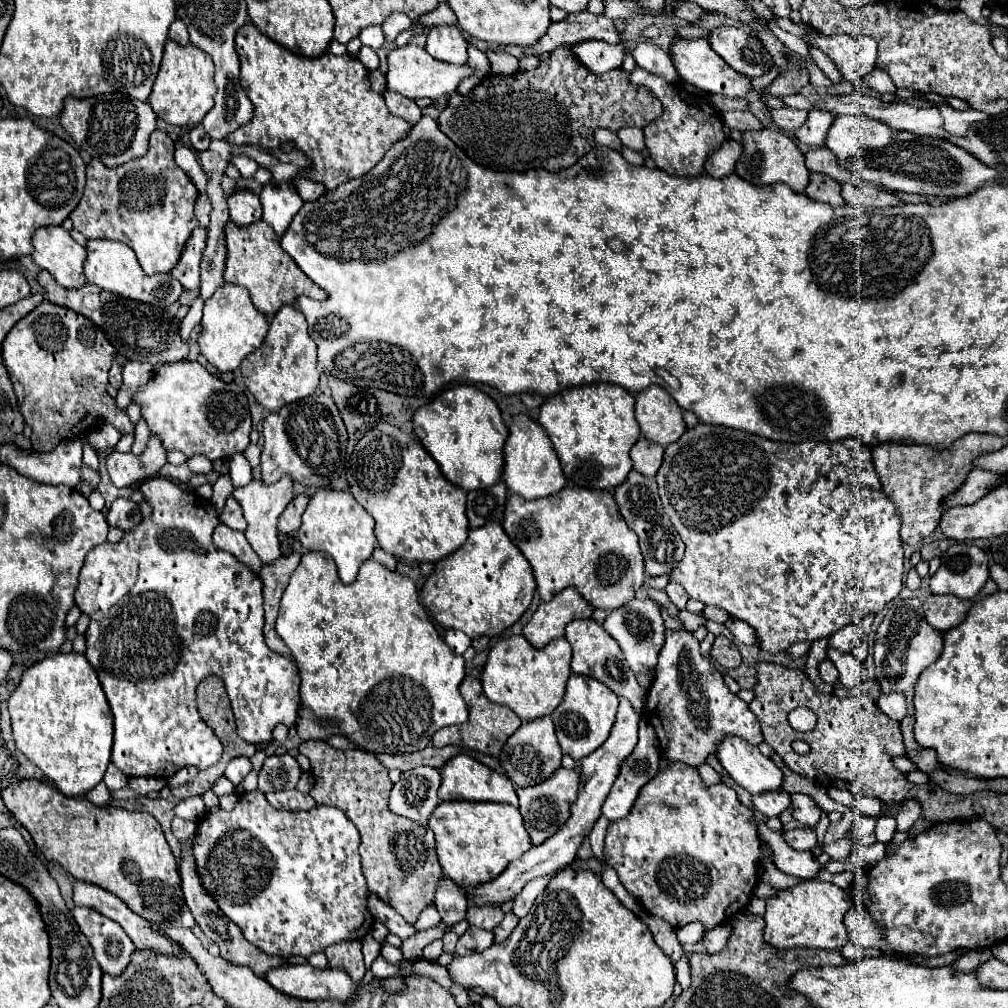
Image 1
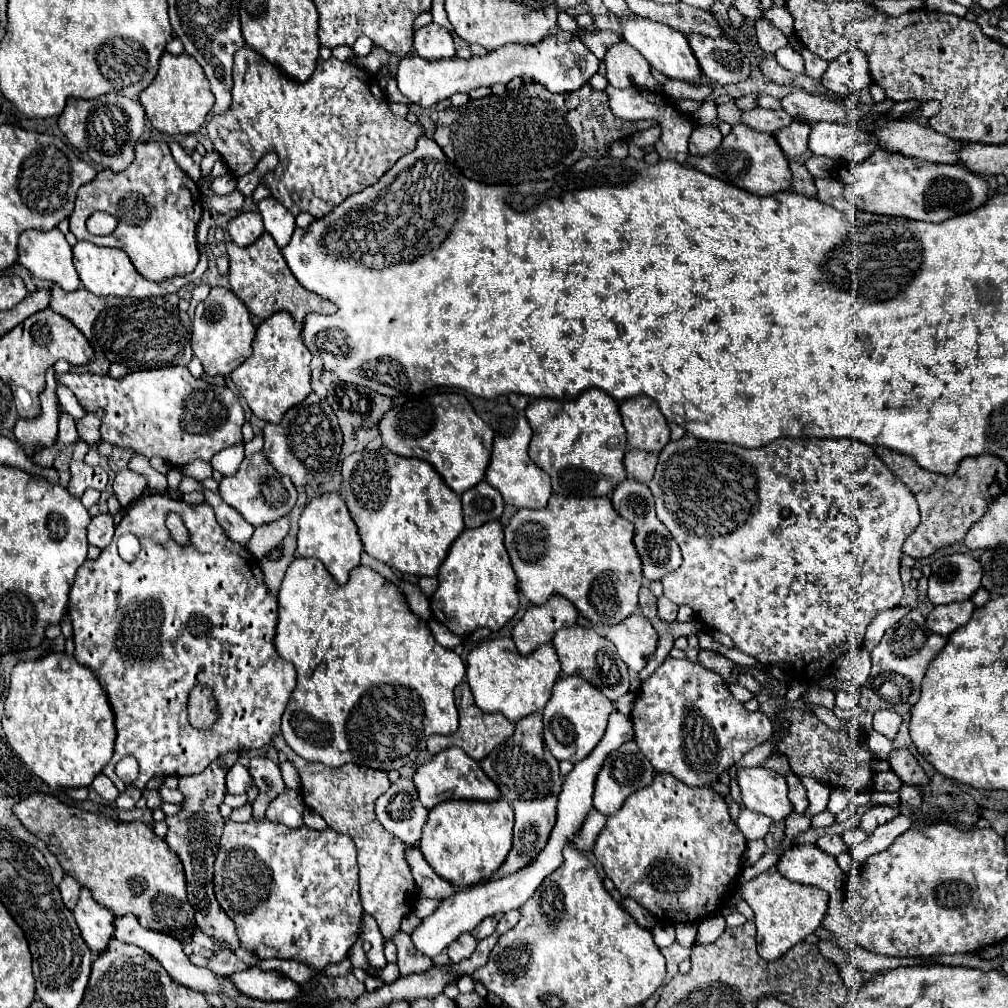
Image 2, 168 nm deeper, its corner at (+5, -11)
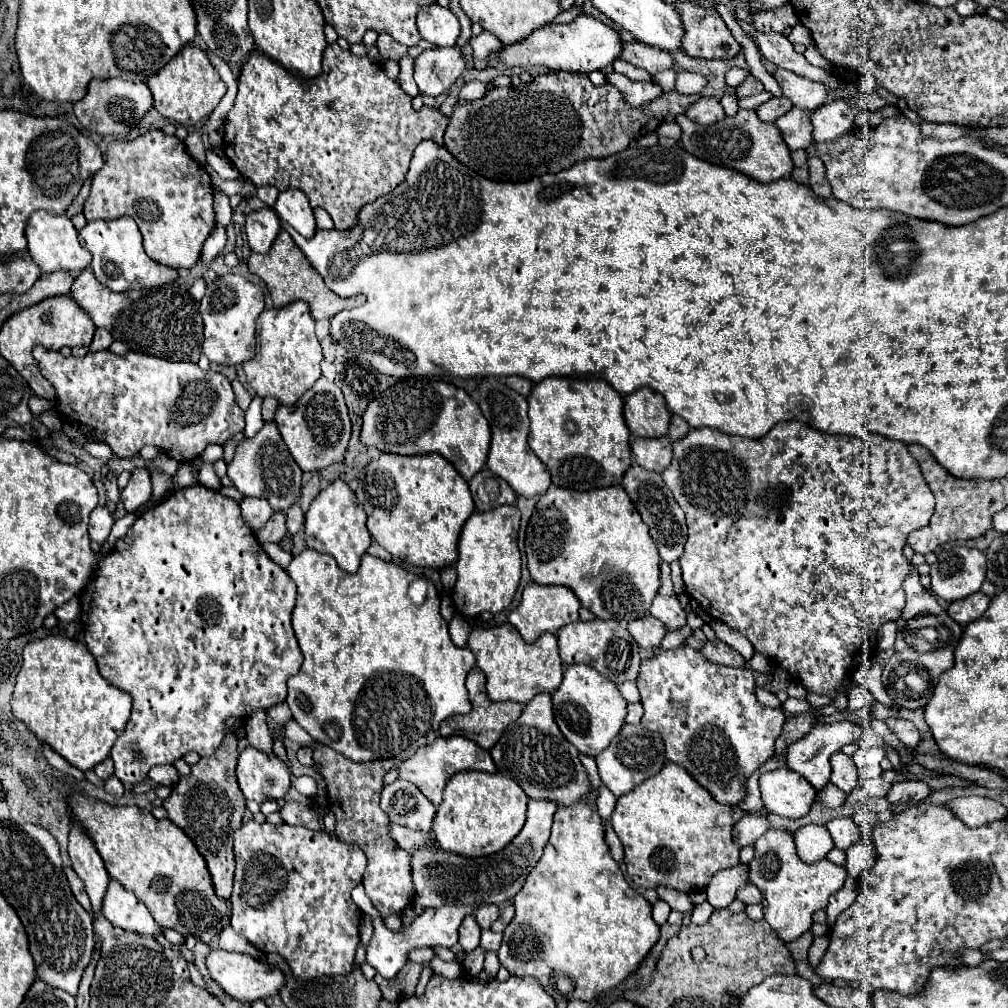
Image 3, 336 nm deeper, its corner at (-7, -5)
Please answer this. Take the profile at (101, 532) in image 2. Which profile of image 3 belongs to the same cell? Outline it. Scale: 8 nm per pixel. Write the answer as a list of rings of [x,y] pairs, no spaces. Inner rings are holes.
[[[97,506],[91,512],[91,524],[89,524],[89,536],[93,542],[103,544],[107,540],[107,536],[111,534],[111,528],[115,524],[115,518],[111,514],[109,508],[105,506]]]

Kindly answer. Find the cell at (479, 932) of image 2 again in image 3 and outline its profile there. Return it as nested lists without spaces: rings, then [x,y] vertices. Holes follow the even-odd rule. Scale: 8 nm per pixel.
[[[479,906],[477,908],[477,912],[475,912],[475,920],[479,922],[479,926],[483,928],[483,930],[489,930],[491,928],[491,924],[497,920],[497,916],[501,914],[501,910],[499,910],[499,906]]]

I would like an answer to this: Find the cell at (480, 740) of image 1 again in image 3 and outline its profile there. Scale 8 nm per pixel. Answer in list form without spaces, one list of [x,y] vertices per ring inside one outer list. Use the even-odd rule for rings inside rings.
[[[473,668],[467,676],[467,690],[469,690],[469,700],[473,704],[471,712],[465,716],[451,716],[447,720],[441,722],[441,736],[449,738],[449,736],[465,736],[469,740],[473,740],[475,744],[479,744],[485,750],[491,750],[493,744],[501,738],[501,734],[505,732],[505,726],[513,724],[513,720],[517,720],[523,712],[523,706],[517,702],[493,702],[487,696],[485,690],[485,676],[479,668]]]

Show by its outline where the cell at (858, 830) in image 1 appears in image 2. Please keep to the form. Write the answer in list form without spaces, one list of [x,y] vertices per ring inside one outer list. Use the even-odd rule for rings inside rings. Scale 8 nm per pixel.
[[[877,804],[873,808],[869,808],[863,816],[863,822],[861,826],[865,828],[865,832],[873,832],[879,824],[885,824],[889,820],[893,820],[895,816],[899,816],[901,810],[899,808],[891,808],[891,806],[883,806],[883,804]]]

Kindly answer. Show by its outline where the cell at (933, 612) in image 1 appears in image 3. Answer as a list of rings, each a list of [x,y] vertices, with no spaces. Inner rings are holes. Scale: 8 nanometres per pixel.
[[[977,592],[973,596],[967,596],[967,598],[961,598],[957,602],[951,602],[949,608],[947,608],[947,614],[961,626],[967,626],[969,622],[977,620],[983,616],[983,612],[987,610],[989,606],[989,596],[985,596],[983,592]]]

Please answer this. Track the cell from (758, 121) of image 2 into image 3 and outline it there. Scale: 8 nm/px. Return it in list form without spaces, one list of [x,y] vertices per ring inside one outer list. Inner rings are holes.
[[[781,96],[781,98],[771,98],[769,102],[761,104],[755,112],[763,122],[777,122],[777,118],[785,116],[785,112],[789,112],[791,108],[793,108],[793,102]]]

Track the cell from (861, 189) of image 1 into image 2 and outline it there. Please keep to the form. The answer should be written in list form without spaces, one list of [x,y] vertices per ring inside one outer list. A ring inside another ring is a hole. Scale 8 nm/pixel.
[[[813,178],[815,182],[815,188],[817,188],[817,200],[823,202],[823,204],[829,204],[841,212],[847,212],[847,214],[853,214],[855,208],[845,202],[845,198],[841,198],[841,186],[837,180],[831,180],[831,178]]]

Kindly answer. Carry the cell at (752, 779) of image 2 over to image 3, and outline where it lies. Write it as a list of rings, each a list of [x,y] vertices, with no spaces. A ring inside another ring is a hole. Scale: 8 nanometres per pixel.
[[[777,768],[761,774],[759,790],[767,812],[785,818],[805,816],[817,794],[817,790],[801,774],[789,768]]]

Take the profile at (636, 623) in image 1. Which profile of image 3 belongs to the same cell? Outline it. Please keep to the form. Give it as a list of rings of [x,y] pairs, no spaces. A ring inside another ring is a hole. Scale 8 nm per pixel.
[[[643,616],[639,620],[633,620],[629,626],[627,626],[629,634],[635,638],[635,642],[641,646],[641,648],[657,648],[659,642],[665,638],[667,634],[667,628],[665,624],[661,624],[657,618],[653,616]]]

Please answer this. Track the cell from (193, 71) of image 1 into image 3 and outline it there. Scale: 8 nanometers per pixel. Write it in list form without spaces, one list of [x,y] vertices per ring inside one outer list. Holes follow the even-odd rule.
[[[193,44],[185,46],[169,64],[161,68],[161,72],[153,74],[147,86],[153,92],[157,112],[165,116],[167,120],[183,124],[183,126],[197,124],[203,118],[209,118],[215,106],[219,104],[219,100],[227,92],[225,82],[219,78],[217,70],[211,66],[207,54]]]

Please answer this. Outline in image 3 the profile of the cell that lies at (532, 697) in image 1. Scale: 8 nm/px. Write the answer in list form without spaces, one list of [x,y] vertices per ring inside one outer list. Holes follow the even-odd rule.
[[[503,624],[489,630],[471,630],[467,648],[475,654],[477,666],[485,672],[487,694],[495,702],[511,700],[527,704],[541,692],[555,692],[563,680],[563,664],[559,658],[557,638],[553,634],[543,634],[537,642],[527,644],[517,628]]]

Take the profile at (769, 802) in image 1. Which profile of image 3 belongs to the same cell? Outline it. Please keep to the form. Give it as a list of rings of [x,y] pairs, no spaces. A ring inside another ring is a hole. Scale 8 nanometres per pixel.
[[[745,814],[735,826],[733,826],[733,838],[739,846],[747,846],[747,844],[755,844],[755,840],[767,830],[771,828],[769,818],[761,816],[761,814]]]

